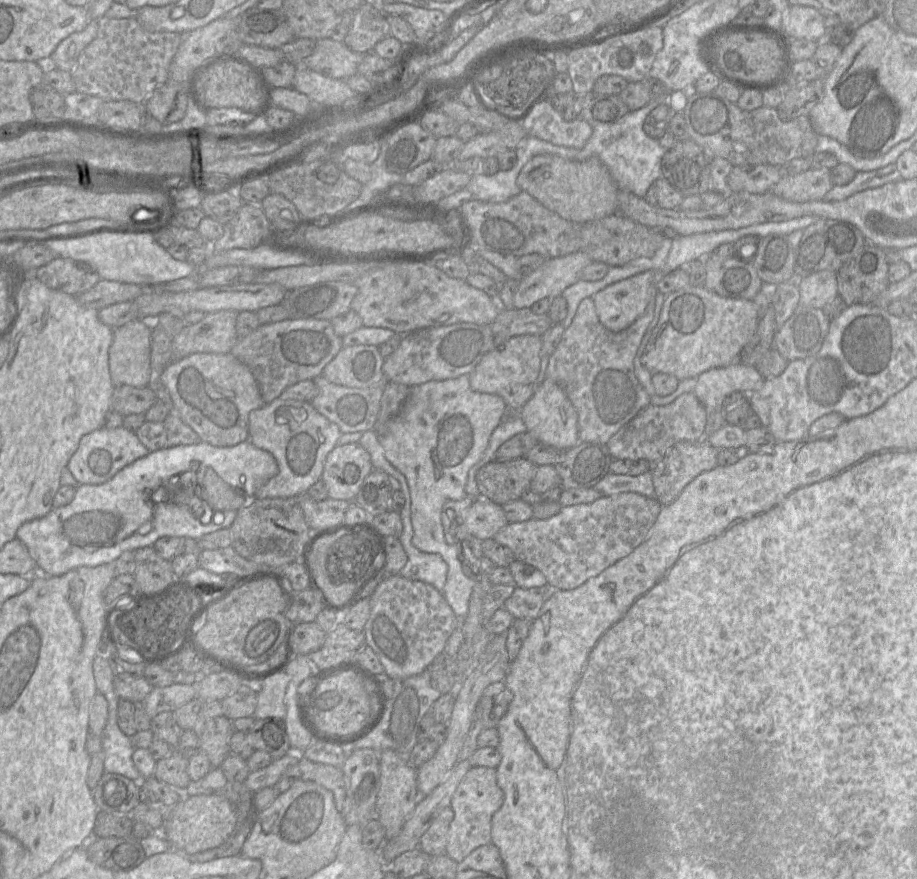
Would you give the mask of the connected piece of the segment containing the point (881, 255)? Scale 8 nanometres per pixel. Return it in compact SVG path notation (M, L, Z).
M866 244L837 271L839 296L847 306L873 302L890 284L889 266L884 249Z

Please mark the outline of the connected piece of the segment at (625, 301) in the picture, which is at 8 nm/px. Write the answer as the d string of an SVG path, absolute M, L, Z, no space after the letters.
M647 270L613 283L594 294L592 298L601 324L612 332L620 332L631 326L645 312L651 299L650 286L656 286L661 276L664 275L653 270Z

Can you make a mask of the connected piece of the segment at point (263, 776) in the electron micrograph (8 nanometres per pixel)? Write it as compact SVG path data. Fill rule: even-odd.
M291 748L286 756L274 760L268 767L250 772L244 784L253 793L273 787L282 778L285 771L290 766L296 765L302 758L304 758L303 752L295 752Z

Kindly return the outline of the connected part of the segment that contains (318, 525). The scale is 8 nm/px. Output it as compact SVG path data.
M302 494L297 497L287 497L287 498L297 498L297 502L300 505L305 521L311 531L326 528L335 524L342 523L344 521L345 513L349 507L350 502L345 500L335 500L332 498L327 498L322 501L316 501L312 499L309 495Z

